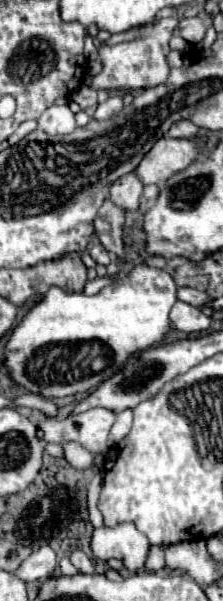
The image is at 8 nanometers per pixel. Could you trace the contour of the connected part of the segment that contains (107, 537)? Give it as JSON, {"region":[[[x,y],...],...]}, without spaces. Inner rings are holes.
{"region":[[[133,522],[119,524],[117,528],[97,528],[93,532],[91,550],[95,558],[109,560],[117,558],[123,562],[129,574],[135,574],[145,568],[145,562],[151,552],[149,538],[137,530]]]}

